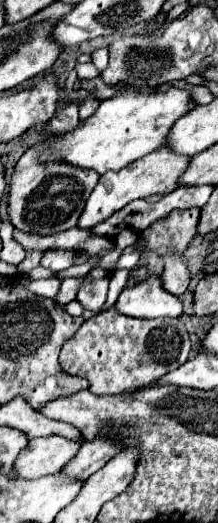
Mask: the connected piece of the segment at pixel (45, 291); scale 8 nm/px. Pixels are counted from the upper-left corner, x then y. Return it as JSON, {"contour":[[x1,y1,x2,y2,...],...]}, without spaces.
{"contour":[[50,277,50,279,38,279,38,281,30,281,30,285,26,285,26,289,30,293,36,293,38,297,50,297,54,299,58,289,60,289,60,281]]}

